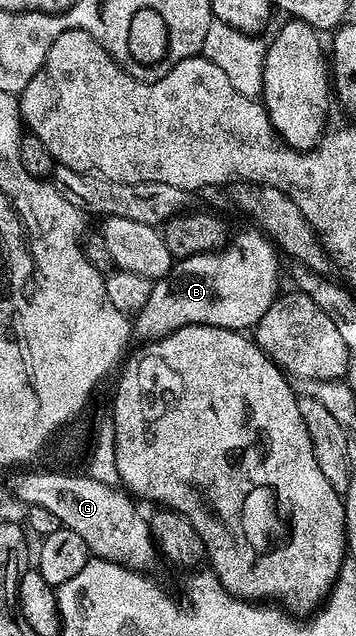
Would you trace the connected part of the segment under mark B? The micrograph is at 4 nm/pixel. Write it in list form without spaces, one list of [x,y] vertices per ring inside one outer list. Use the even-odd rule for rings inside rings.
[[[249,226],[246,232],[232,237],[228,246],[216,252],[201,252],[197,256],[189,256],[185,260],[177,260],[173,269],[162,280],[153,281],[151,298],[147,298],[147,306],[132,317],[131,332],[138,341],[158,340],[183,326],[202,324],[203,326],[219,326],[227,330],[256,329],[259,318],[267,314],[271,302],[277,299],[277,256],[278,249],[264,232]]]

